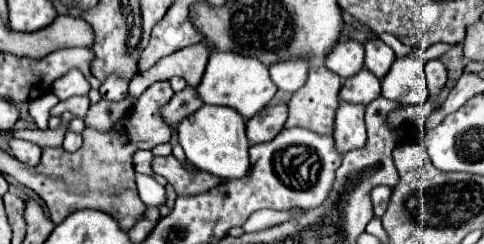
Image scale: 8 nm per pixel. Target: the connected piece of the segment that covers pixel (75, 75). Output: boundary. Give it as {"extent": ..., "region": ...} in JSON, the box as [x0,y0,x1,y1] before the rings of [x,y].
{"extent":[52,68,90,100],"region":[[[72,68],[66,76],[58,78],[58,80],[52,84],[52,92],[54,92],[60,100],[66,100],[66,98],[70,98],[70,96],[88,94],[90,89],[90,84],[84,80],[84,76],[82,76],[82,72],[80,72],[78,68]]]}

